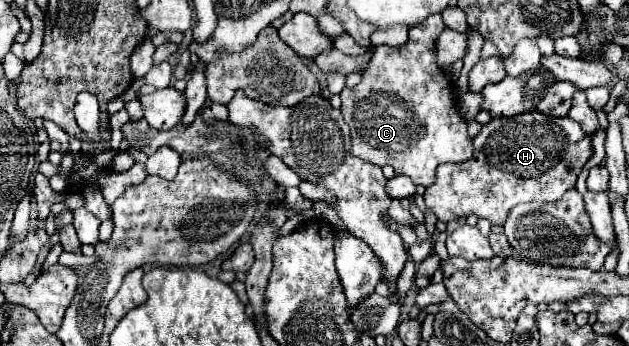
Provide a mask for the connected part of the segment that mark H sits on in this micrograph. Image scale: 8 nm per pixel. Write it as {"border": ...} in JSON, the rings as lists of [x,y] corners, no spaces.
{"border":[[[538,110],[524,112],[510,118],[492,118],[482,126],[480,134],[474,138],[474,156],[460,164],[440,164],[436,170],[436,182],[426,188],[424,204],[436,214],[440,222],[448,222],[454,216],[468,216],[470,212],[478,218],[490,220],[490,224],[504,224],[508,212],[520,202],[554,202],[560,200],[566,190],[574,188],[580,168],[592,156],[592,140],[582,132],[580,124],[572,118],[546,116]]]}

